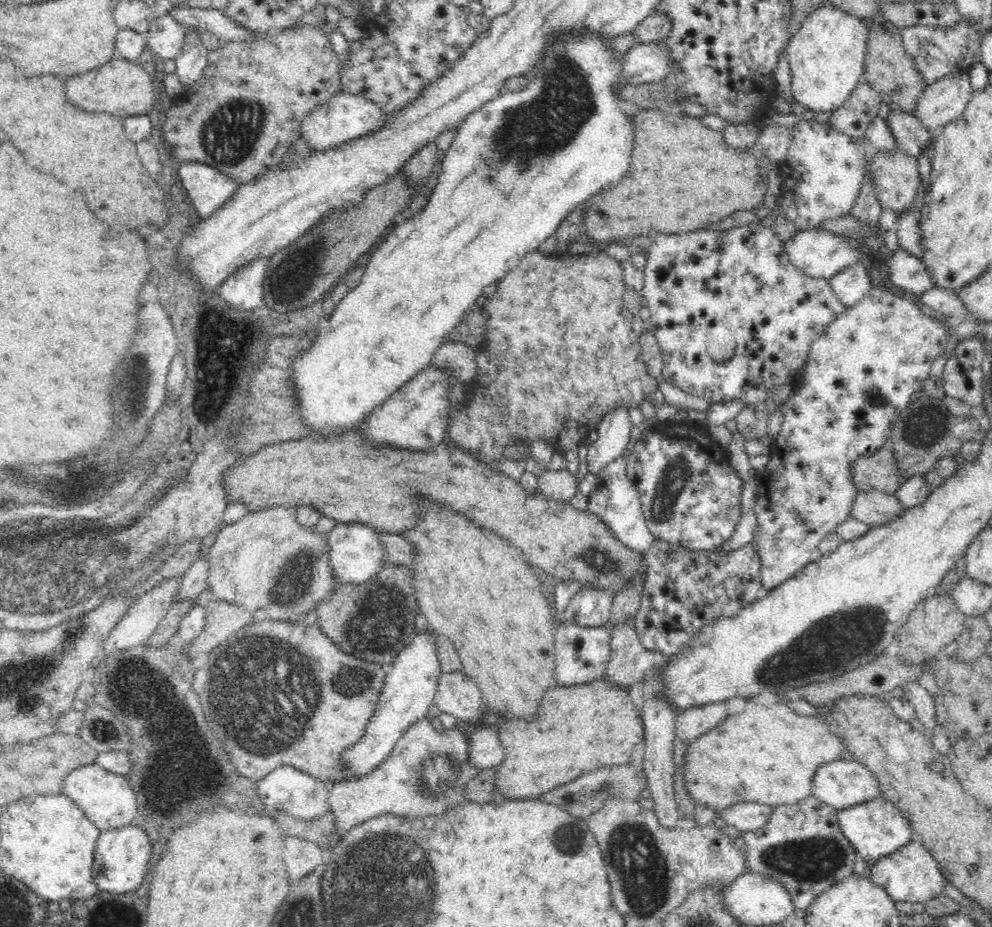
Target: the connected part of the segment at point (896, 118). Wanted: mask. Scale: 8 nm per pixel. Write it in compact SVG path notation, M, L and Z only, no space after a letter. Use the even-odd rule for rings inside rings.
M891 109L887 125L896 139L897 150L905 152L916 160L933 143L934 135L912 113L902 109Z

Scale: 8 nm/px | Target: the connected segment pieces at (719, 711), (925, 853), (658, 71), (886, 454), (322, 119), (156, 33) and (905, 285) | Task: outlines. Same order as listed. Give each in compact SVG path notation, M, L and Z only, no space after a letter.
M710 703L694 706L676 715L675 736L681 741L692 742L700 734L717 727L728 718L725 703Z
M917 838L871 865L870 880L882 887L893 901L911 903L925 903L938 896L938 893L943 892L945 881L930 849Z
M660 42L636 44L623 56L622 77L625 85L638 86L665 80L672 70L665 50Z
M883 447L870 456L856 458L851 464L851 478L858 492L876 490L893 495L903 481L895 453Z
M340 90L306 116L301 124L301 137L314 151L334 150L366 136L366 133L381 129L386 123L386 115L375 102Z
M170 15L156 17L146 34L147 47L153 58L175 59L184 48L186 28Z
M898 247L888 261L892 289L906 295L921 295L935 287L927 266L920 258Z

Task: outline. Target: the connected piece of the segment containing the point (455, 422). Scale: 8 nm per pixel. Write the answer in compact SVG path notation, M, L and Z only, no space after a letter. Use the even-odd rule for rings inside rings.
M597 247L594 252L579 256L569 254L569 256L564 258L547 257L536 250L529 252L510 272L506 273L506 276L499 279L497 283L496 292L482 301L482 308L488 314L488 320L485 319L486 326L483 332L483 340L479 346L474 348L477 375L468 384L469 392L464 402L450 415L446 440L452 440L458 448L462 448L462 450L478 456L480 461L491 465L503 460L504 450L518 442L518 439L521 439L526 444L544 440L544 442L547 442L554 448L554 451L559 451L565 456L566 468L573 475L576 475L578 466L580 466L578 448L580 448L581 443L588 437L590 431L594 430L594 428L596 429L598 424L602 422L602 418L610 410L620 408L620 406L627 406L628 409L630 406L638 408L644 402L646 396L650 396L654 390L658 389L658 380L656 380L655 376L648 373L648 367L644 363L642 349L640 349L640 343L638 342L638 335L631 329L634 316L626 311L624 301L622 300L626 285L621 261L608 256L604 251L604 247Z

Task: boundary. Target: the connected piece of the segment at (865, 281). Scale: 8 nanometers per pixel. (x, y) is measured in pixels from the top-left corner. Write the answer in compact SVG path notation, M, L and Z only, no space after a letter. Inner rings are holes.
M856 262L829 279L834 294L846 307L858 304L872 289L870 278L863 264Z

